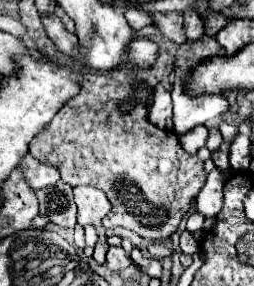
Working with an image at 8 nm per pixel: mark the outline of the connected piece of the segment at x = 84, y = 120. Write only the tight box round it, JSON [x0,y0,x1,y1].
[29,71,207,241]

